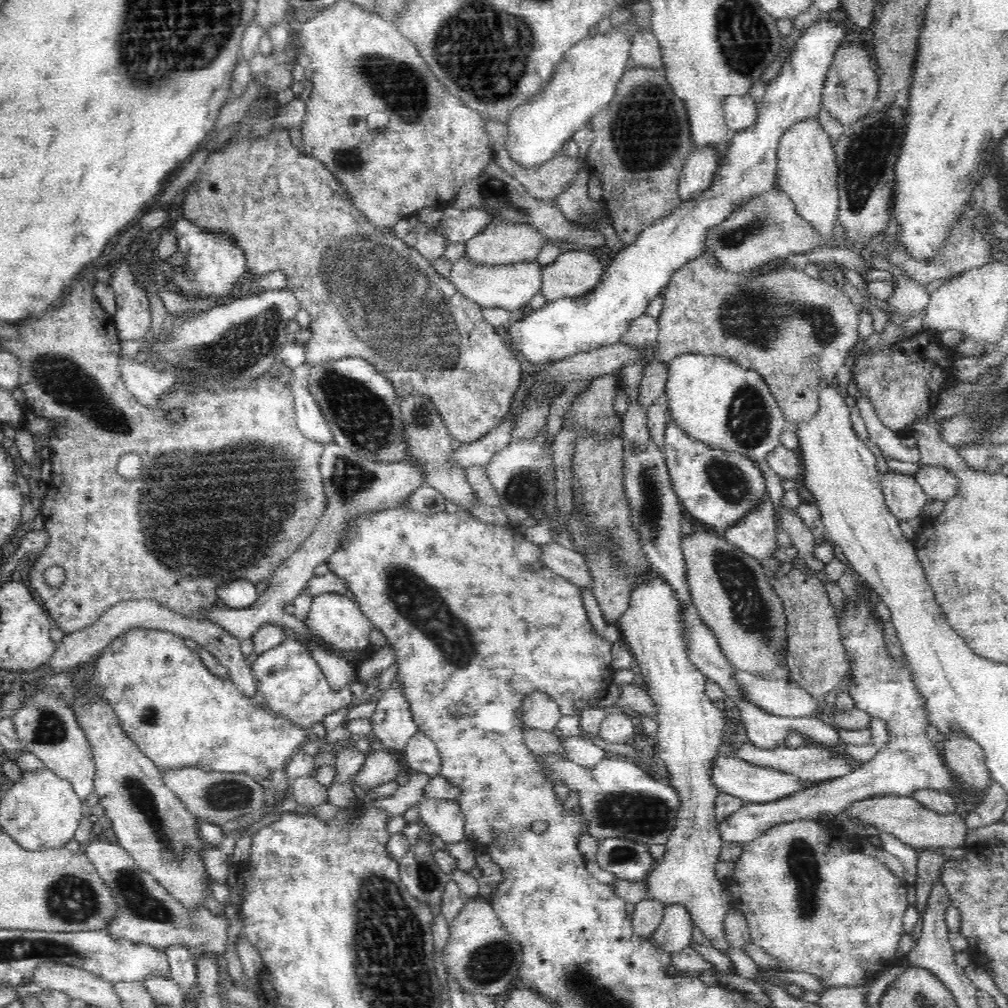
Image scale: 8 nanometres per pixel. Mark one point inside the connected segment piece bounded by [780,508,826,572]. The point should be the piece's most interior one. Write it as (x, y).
(802, 538)

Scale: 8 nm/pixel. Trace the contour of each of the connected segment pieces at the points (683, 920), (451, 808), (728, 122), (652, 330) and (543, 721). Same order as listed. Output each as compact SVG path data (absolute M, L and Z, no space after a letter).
M672 904L664 908L664 920L651 934L651 942L662 952L678 952L689 946L693 927L686 908L681 904Z
M424 796L418 800L417 806L420 808L419 821L425 828L436 833L445 844L459 844L466 838L465 835L465 815L454 800Z
M732 94L722 101L725 125L730 133L742 130L755 121L755 101L748 94Z
M638 316L630 322L628 330L620 336L618 343L633 350L652 350L657 344L657 318Z
M542 691L528 693L521 702L522 724L552 732L563 715L559 704Z

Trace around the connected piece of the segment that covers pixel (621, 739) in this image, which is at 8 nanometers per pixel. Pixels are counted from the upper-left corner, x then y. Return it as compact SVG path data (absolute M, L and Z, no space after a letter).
M612 708L606 712L598 735L611 744L624 743L636 732L635 727L635 721L630 712Z

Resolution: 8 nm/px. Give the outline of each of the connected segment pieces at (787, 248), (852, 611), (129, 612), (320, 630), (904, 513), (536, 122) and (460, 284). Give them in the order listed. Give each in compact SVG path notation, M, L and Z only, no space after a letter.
M780 188L761 194L753 198L737 210L724 224L710 230L710 238L706 240L706 250L718 257L718 261L732 271L745 271L761 266L777 258L788 258L798 254L808 254L816 248L846 248L856 251L856 243L850 243L850 235L846 233L844 225L836 219L831 224L829 237L822 233L812 223L798 214L792 199Z
M865 581L856 585L856 598L844 598L842 610L836 614L838 618L839 640L842 643L845 656L845 675L848 682L848 694L860 710L867 712L872 718L882 720L888 730L888 740L881 747L876 756L864 762L847 776L820 781L814 789L782 801L765 804L750 803L732 812L726 820L719 824L723 841L740 845L752 842L754 838L762 836L770 827L792 822L794 819L808 818L817 820L823 816L841 817L859 801L874 795L911 796L912 792L921 789L931 789L947 793L958 803L959 811L973 811L983 798L972 796L965 790L950 767L945 765L940 750L926 737L926 730L930 726L926 697L918 691L914 681L914 673L906 658L896 660L892 658L886 646L886 629L884 622L874 615L874 603L870 601L873 588Z
M132 600L132 601L122 601L118 604L111 606L108 610L104 611L104 614L100 616L98 620L95 620L94 624L88 625L87 627L81 628L76 632L71 632L70 634L64 634L62 640L56 645L54 648L51 658L44 663L45 667L42 672L42 676L50 676L50 674L57 674L60 672L65 672L68 670L73 670L75 666L80 663L85 663L86 661L93 661L93 659L104 650L115 638L118 638L118 635L122 633L126 633L131 629L154 629L154 630L162 630L168 631L172 634L178 635L186 638L191 638L195 640L200 647L204 647L207 651L212 652L214 656L228 669L229 676L233 679L234 683L238 690L242 690L246 696L250 696L250 698L254 698L256 695L256 684L253 678L252 666L248 665L249 661L246 658L246 655L242 653L241 642L238 637L226 632L223 628L216 626L208 621L196 619L196 617L187 617L165 606L161 606L161 604L155 604L153 600Z
M322 591L313 597L312 608L306 624L313 636L320 637L320 642L318 642L318 645L321 646L320 653L325 654L323 650L331 649L348 652L348 654L351 652L360 657L354 664L367 656L372 650L369 634L373 626L372 621L362 612L360 605L355 600L336 591Z
M890 470L880 475L880 484L886 504L898 520L924 515L923 509L931 500L914 475Z
M633 18L618 28L612 24L606 34L599 34L595 29L566 51L563 62L558 64L554 77L543 92L532 103L520 106L510 114L503 149L514 162L523 167L533 167L547 161L565 140L586 126L587 120L601 106L614 100L617 82L630 67L630 48L639 31L642 27L637 27Z
M464 253L452 263L449 279L460 294L481 308L506 308L509 312L514 312L526 306L532 296L539 294L541 266L538 262L492 266L488 263L476 263L470 259L470 255Z

